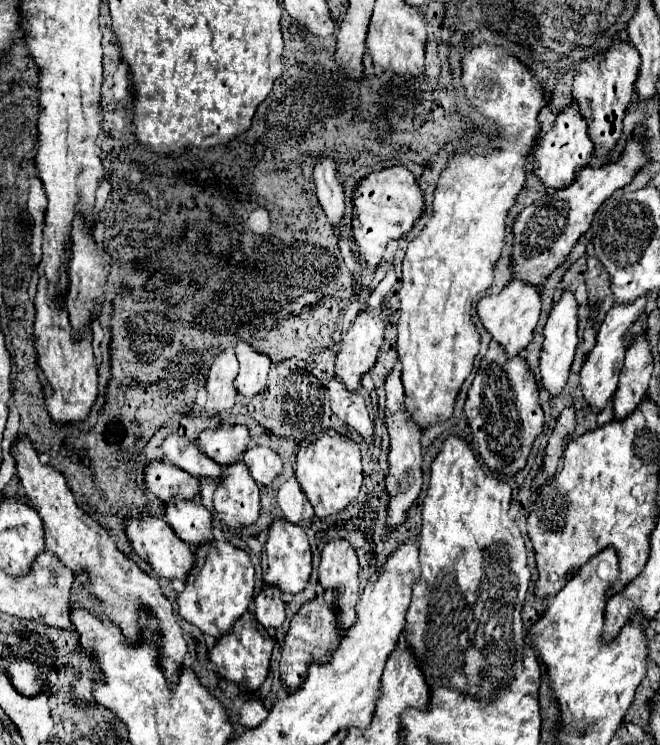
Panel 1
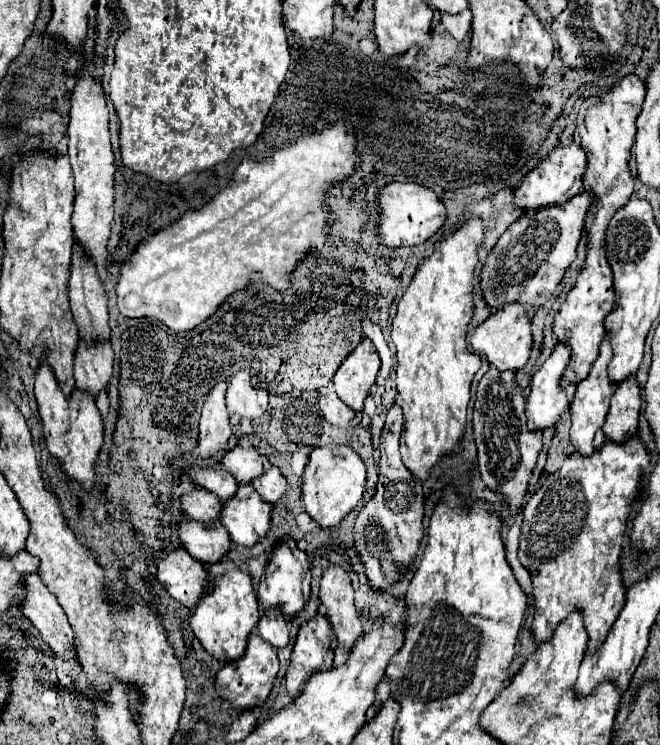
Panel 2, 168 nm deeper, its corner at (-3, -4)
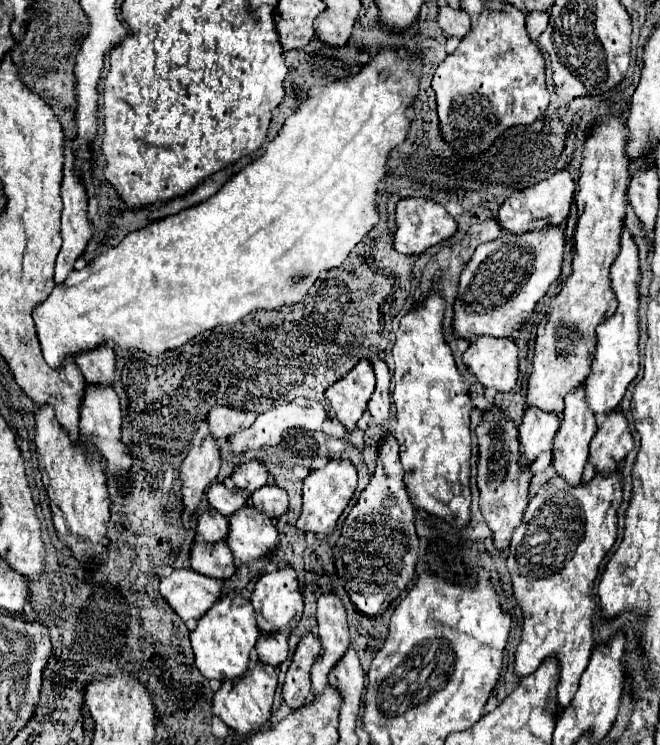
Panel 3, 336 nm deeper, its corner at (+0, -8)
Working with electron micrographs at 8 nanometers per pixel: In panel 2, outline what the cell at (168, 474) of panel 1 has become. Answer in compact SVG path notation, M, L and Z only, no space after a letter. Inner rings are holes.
M195 486L191 492L183 494L179 500L181 500L183 512L189 518L199 520L199 522L211 522L211 520L219 518L219 508L223 506L215 494L207 492L201 486Z

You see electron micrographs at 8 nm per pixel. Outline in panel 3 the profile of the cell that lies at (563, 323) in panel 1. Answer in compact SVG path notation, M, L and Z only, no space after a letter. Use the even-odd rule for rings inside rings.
M526 408L522 426L518 430L520 456L524 458L526 464L532 464L542 452L552 450L552 440L558 426L558 416L540 412L538 408Z

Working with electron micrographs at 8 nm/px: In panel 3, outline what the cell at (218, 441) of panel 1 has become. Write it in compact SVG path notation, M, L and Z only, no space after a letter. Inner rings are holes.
M252 460L250 464L242 464L240 468L236 468L236 472L232 474L232 480L238 488L254 492L254 490L270 484L272 476L268 474L264 464L260 464L258 460Z

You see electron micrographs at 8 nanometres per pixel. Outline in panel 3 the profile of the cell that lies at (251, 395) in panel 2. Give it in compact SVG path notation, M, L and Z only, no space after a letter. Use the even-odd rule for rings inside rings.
M216 406L208 412L206 422L210 428L210 434L218 440L218 438L228 438L240 430L246 430L252 426L252 422L256 420L256 414L250 412L236 412L228 406Z

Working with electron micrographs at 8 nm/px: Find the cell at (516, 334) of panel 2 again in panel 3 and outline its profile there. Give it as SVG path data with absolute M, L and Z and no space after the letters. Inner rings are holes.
M480 336L462 356L464 364L484 388L510 392L518 378L518 346L512 340Z

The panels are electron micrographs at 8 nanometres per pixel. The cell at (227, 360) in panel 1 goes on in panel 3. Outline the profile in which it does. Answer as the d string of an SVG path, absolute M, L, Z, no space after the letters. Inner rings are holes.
M204 420L200 422L200 428L192 440L192 448L180 466L180 482L182 482L180 494L184 510L188 514L194 514L198 510L200 500L206 488L216 480L218 470L220 470L220 452Z

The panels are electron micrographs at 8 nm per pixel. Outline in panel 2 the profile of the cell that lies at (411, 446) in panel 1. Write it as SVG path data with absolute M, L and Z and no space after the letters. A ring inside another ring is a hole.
M393 404L387 412L387 420L381 434L381 462L379 482L375 496L365 504L357 516L353 538L361 560L365 562L365 574L371 588L389 588L405 568L415 560L419 542L423 538L423 488L421 480L403 464L399 454L399 436L403 430L403 410Z

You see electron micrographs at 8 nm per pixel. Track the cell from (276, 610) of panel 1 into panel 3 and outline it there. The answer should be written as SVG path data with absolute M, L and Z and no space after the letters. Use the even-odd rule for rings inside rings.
M260 634L256 652L260 662L276 668L288 658L288 638L284 634Z

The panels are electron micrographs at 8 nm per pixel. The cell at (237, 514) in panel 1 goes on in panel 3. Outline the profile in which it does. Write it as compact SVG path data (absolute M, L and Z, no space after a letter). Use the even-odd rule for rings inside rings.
M246 506L236 516L230 516L230 532L226 544L240 562L252 562L274 552L280 544L278 530L260 510Z

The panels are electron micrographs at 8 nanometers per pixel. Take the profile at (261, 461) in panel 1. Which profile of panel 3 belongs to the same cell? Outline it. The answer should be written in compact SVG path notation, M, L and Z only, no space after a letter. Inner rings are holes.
M276 484L264 486L264 488L256 490L256 492L252 492L250 502L252 502L254 508L264 512L272 520L280 518L288 510L288 494Z

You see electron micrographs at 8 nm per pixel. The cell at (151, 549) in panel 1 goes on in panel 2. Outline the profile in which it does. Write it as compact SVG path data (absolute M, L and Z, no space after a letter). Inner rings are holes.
M185 548L155 552L157 580L183 606L193 608L207 590L207 570Z

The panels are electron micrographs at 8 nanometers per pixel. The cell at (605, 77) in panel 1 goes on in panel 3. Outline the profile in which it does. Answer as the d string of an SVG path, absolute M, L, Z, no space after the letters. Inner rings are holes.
M618 114L602 118L588 136L582 152L582 168L576 192L578 224L574 232L572 274L560 294L550 302L546 316L536 326L532 374L528 378L526 404L562 418L564 396L574 392L588 376L596 354L596 326L616 312L616 296L610 286L610 266L620 252L620 232L626 214L628 156L624 152L628 128Z

